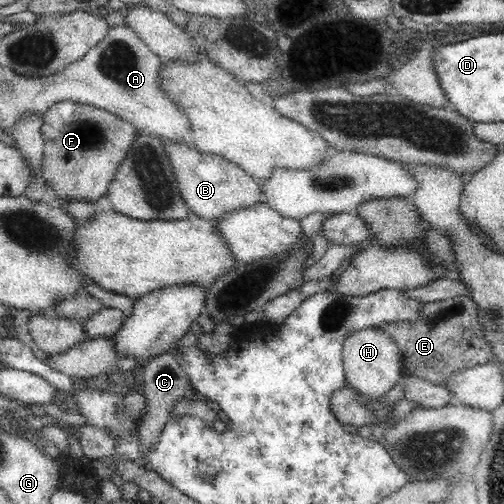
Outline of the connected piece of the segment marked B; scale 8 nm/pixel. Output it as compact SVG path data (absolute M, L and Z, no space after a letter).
M162 138L166 145L166 153L170 157L181 197L190 214L201 220L207 220L218 232L224 216L234 210L254 208L258 204L265 204L264 191L257 180L244 172L239 166L228 162L216 154L203 155L196 147L188 144L174 144Z

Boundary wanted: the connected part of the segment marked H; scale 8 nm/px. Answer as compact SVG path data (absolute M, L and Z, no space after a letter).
M374 327L358 330L348 336L343 344L341 359L347 385L360 393L365 400L375 400L388 394L399 384L403 374L400 351L394 339Z

